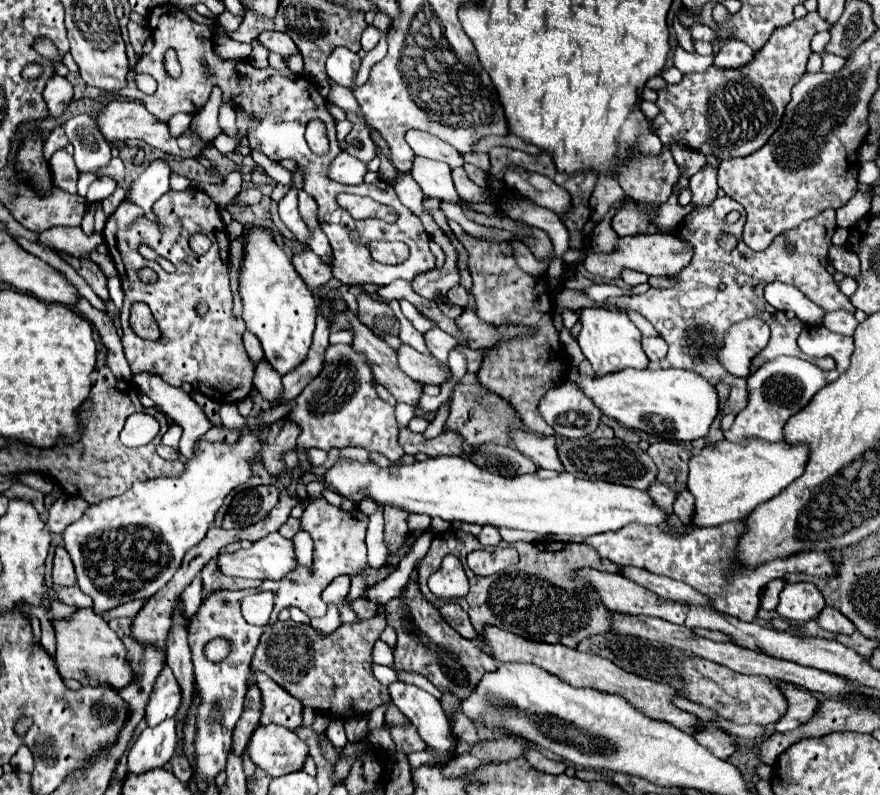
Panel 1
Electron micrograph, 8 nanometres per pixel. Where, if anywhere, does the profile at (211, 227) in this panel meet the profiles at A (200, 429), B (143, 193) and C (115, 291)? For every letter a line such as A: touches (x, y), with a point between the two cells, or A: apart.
A: touches (159, 377)
B: touches (151, 208)
C: touches (121, 289)

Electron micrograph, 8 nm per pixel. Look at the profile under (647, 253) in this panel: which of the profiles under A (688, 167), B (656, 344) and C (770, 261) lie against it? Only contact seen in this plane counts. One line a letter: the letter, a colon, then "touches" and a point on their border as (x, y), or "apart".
A: apart
B: apart
C: touches (690, 252)

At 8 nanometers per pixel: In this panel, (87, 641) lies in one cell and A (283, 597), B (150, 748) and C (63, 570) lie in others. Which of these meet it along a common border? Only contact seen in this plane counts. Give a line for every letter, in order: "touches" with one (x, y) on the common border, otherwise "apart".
A: apart
B: apart
C: apart

